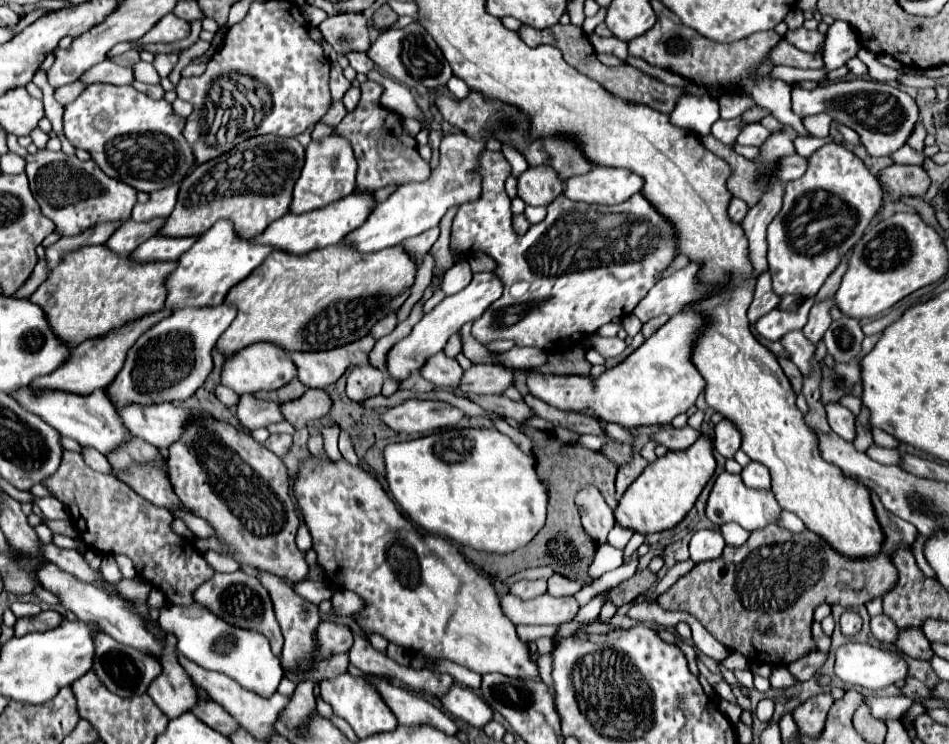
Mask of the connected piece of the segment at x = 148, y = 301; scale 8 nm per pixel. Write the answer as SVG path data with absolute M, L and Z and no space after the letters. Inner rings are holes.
M85 245L67 253L29 299L43 307L51 329L63 341L77 345L127 321L161 311L167 295L165 279L171 273L171 265L177 265L177 261L133 263L131 257L121 257L107 245Z

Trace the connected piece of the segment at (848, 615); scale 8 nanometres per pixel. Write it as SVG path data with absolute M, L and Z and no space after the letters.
M846 611L840 617L841 632L847 637L853 637L862 628L862 619L854 611Z

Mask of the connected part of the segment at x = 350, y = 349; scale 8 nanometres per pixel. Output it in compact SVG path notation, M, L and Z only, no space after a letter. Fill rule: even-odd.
M367 335L363 341L355 341L351 345L343 345L331 351L295 351L291 353L297 369L299 381L303 381L309 389L325 389L333 385L347 369L357 365L367 365L369 351L373 349L375 341Z

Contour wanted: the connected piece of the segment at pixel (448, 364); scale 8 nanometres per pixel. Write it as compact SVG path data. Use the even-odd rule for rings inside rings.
M443 351L429 357L419 373L435 387L443 387L443 389L449 389L449 387L455 389L455 385L459 385L459 377L463 377L461 365L455 359L447 357Z

